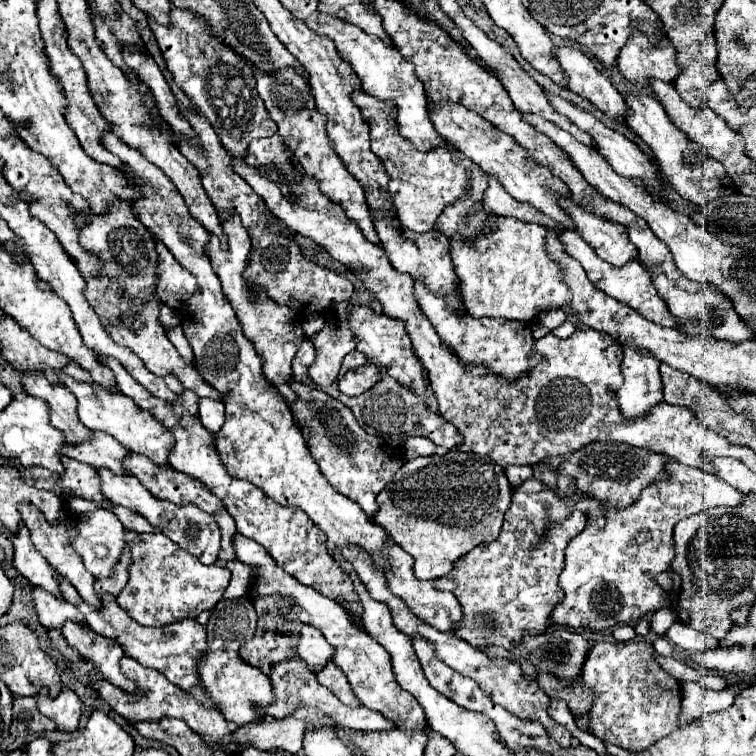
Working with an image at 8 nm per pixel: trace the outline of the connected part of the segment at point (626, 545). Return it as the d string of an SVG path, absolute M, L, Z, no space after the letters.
M669 458L665 470L669 478L651 482L631 506L617 508L601 500L605 526L587 524L587 528L569 542L565 550L565 570L559 580L565 600L553 610L553 622L569 628L605 630L623 622L637 622L645 614L669 606L669 596L655 578L667 572L675 558L675 524L713 506L737 506L743 496L725 480L699 468L683 466L675 458Z

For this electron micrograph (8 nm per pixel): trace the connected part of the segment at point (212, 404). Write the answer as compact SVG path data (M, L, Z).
M201 398L201 402L199 402L199 418L201 418L201 424L209 432L217 432L221 428L223 416L225 416L225 408L223 408L223 404L219 400Z

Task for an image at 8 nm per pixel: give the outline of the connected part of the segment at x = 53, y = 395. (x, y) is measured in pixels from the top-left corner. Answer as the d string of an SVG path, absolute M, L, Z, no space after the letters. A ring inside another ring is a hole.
M21 376L21 382L27 394L37 396L51 406L51 424L65 432L69 444L81 444L93 438L93 430L85 428L77 416L77 398L69 388L51 386L49 380L41 380L41 376Z

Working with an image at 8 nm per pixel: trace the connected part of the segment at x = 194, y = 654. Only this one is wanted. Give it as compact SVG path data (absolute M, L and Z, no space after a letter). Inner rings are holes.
M59 578L59 584L61 584L63 598L67 602L75 604L81 610L81 614L85 616L85 620L93 628L93 632L117 640L121 644L121 648L125 650L125 654L131 656L131 658L135 658L141 666L147 666L147 668L153 668L153 670L163 672L169 682L177 684L183 690L191 690L191 688L195 688L195 686L201 684L197 662L203 660L203 656L207 652L207 628L203 624L199 624L197 620L185 618L185 620L177 620L177 622L165 624L161 628L149 628L149 626L143 626L143 624L135 622L117 604L117 600L113 596L107 596L107 594L101 596L101 600L105 600L105 612L93 612L81 600L81 596L77 596L77 590L67 580L61 580Z

